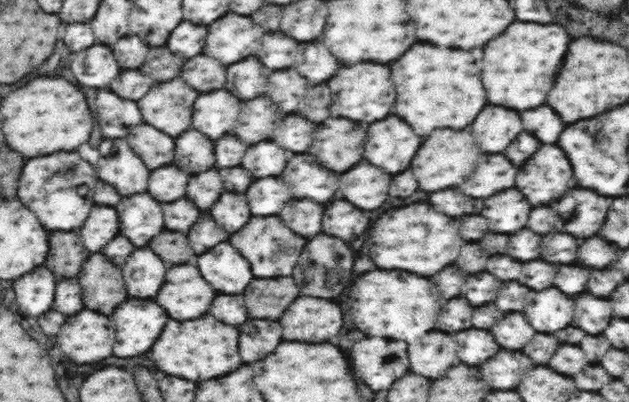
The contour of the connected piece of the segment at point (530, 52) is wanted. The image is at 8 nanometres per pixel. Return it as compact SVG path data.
M510 24L504 36L498 36L484 46L482 82L488 92L488 102L514 110L530 110L542 106L550 88L554 86L558 70L562 68L568 44L570 36L558 24Z

